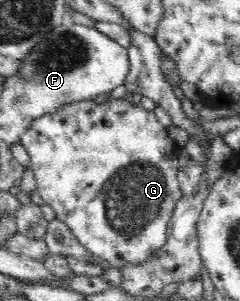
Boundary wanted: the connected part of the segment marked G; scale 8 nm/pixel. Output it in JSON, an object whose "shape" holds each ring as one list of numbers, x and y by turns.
{"shape":[[111,99,107,104,97,104,93,101,79,100,77,102,65,102,59,108,41,114,28,125,20,138,20,143,26,148,30,155,30,168,36,178,38,193,44,202,55,211,56,219,66,223,73,235,97,257,105,258,113,267,125,266,125,264,137,264,150,258,161,246,165,245,165,234,171,214,175,209,175,202,181,198,182,190,177,176,177,162,180,147,171,139,167,127,163,126,156,117,154,111,148,111,143,107,133,105,125,99]]}

